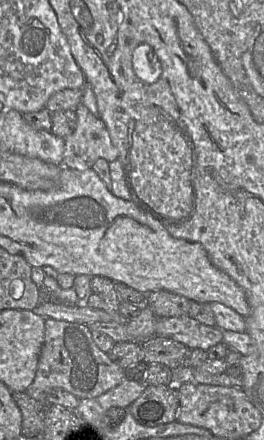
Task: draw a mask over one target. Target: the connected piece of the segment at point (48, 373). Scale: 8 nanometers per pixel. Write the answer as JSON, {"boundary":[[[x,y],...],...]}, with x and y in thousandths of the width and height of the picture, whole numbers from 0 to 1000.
{"boundary":[[[174,725],[170,773],[148,807],[136,855],[98,891],[152,914],[170,914],[178,895],[216,884],[265,891],[303,909],[364,907],[473,861],[473,841],[360,782],[337,739]]]}

